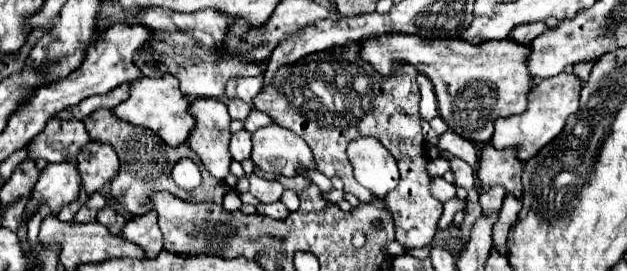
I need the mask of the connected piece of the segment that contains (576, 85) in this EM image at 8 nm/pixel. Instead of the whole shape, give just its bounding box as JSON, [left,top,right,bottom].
[492,71,582,161]

